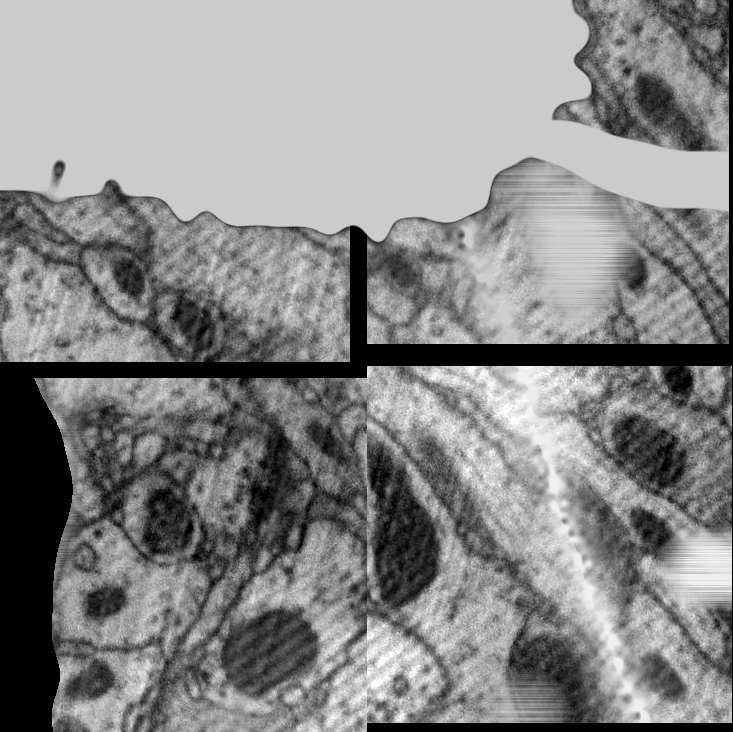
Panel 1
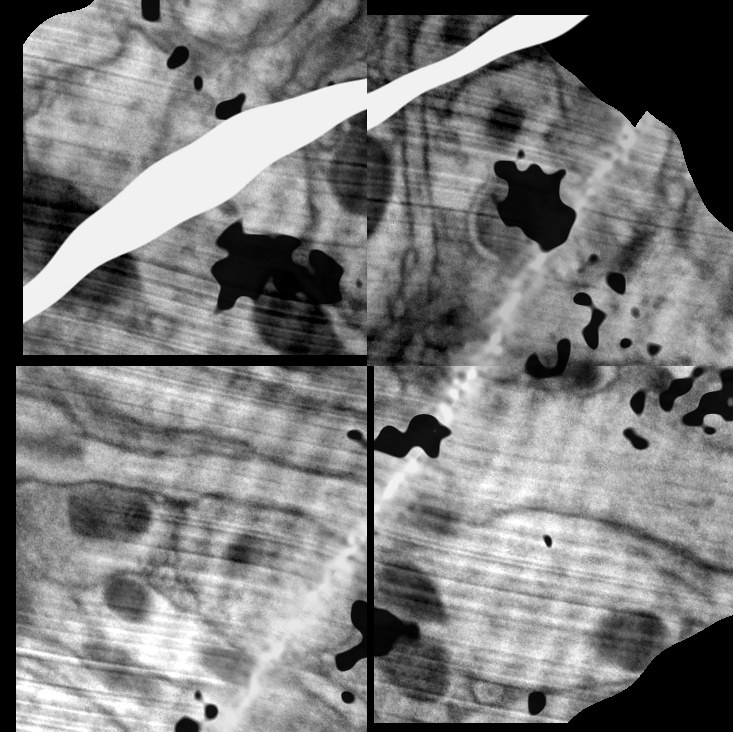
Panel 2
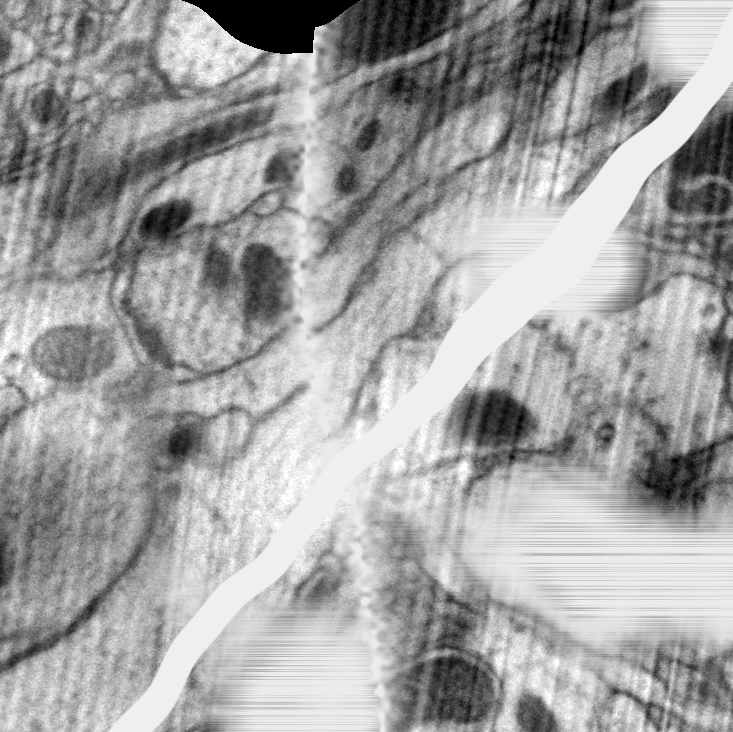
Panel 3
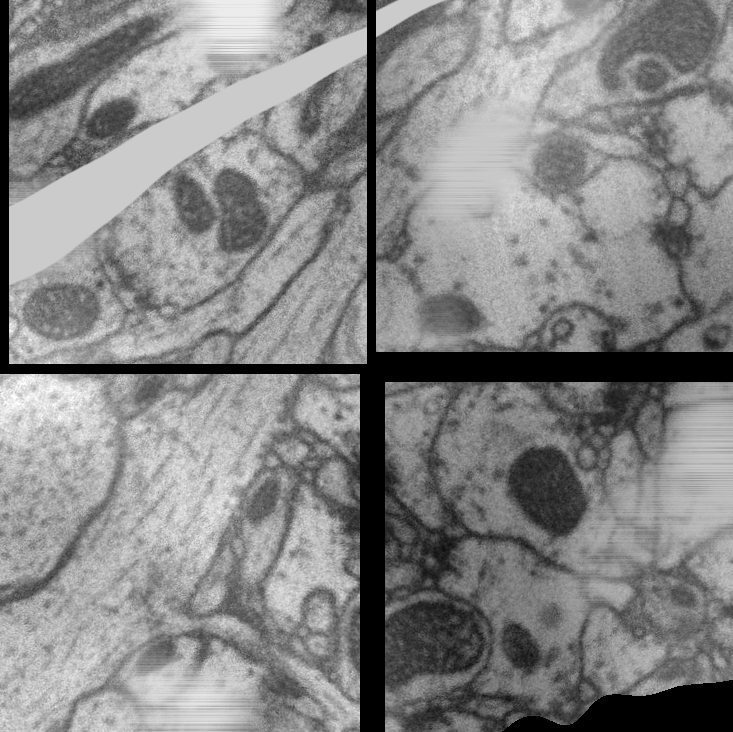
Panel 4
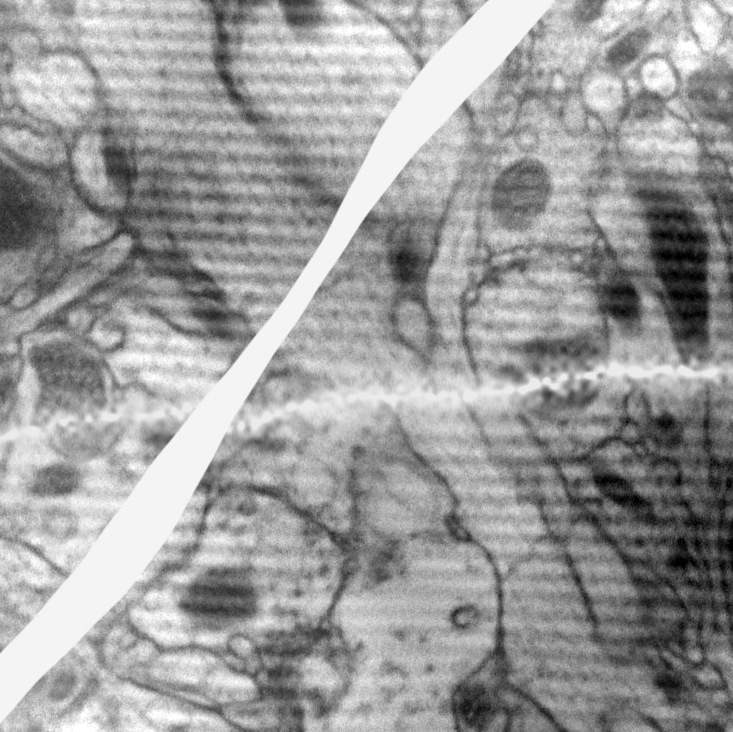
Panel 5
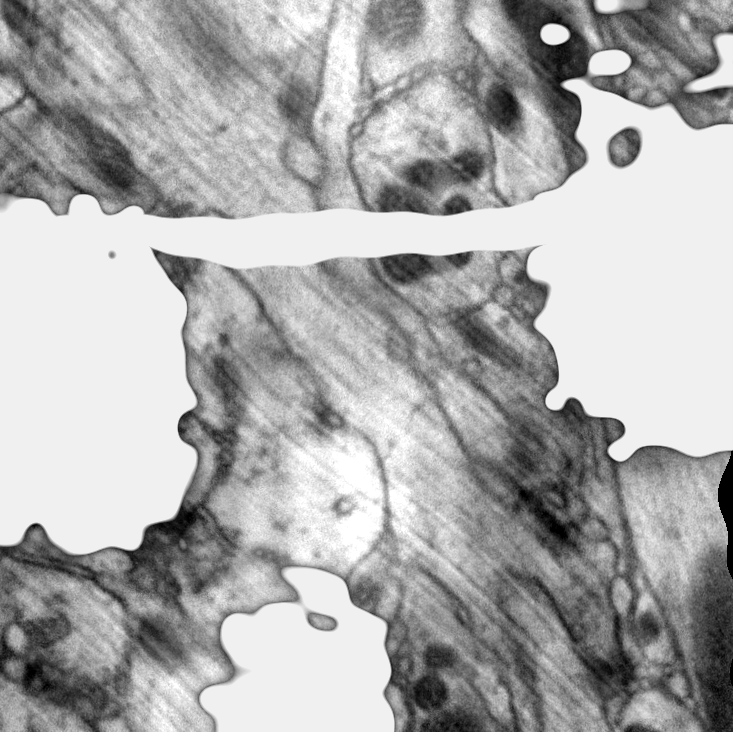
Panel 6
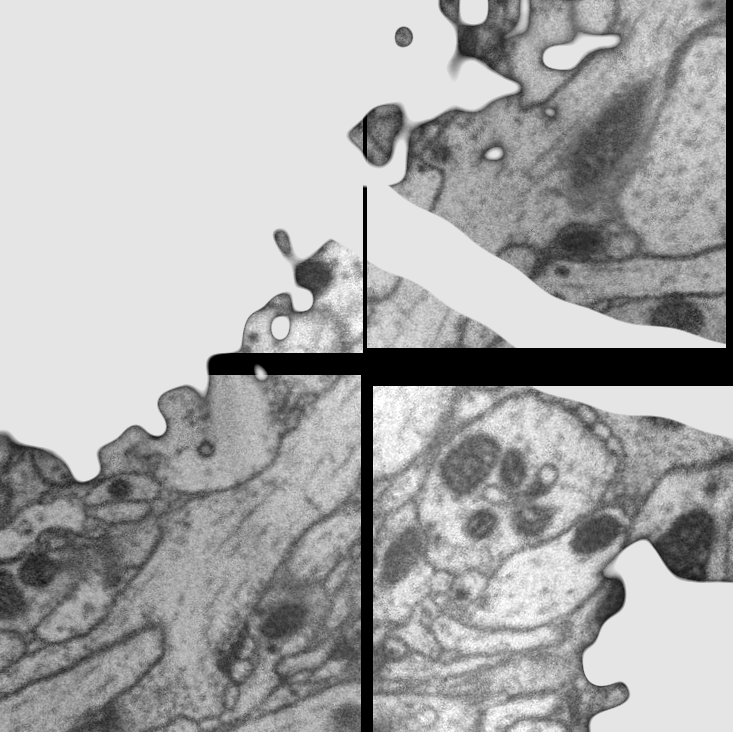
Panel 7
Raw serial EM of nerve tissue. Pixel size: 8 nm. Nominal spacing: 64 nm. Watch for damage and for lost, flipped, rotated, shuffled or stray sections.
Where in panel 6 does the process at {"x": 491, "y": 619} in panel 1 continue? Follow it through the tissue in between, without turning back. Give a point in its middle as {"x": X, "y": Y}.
{"x": 281, "y": 591}

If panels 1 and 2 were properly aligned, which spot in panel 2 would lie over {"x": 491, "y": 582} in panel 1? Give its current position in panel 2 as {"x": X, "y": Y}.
{"x": 198, "y": 329}

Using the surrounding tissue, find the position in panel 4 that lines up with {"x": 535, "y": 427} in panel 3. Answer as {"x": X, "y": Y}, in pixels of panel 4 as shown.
{"x": 492, "y": 323}

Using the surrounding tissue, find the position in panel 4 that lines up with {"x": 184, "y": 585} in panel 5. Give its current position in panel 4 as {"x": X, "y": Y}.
{"x": 550, "y": 530}

